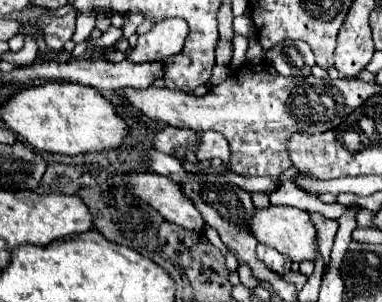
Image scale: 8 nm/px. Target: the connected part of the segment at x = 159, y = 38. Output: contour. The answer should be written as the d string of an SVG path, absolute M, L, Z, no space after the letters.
M167 18L155 24L147 34L139 36L137 46L129 54L133 62L153 62L163 60L181 52L187 38L187 24L181 18Z

